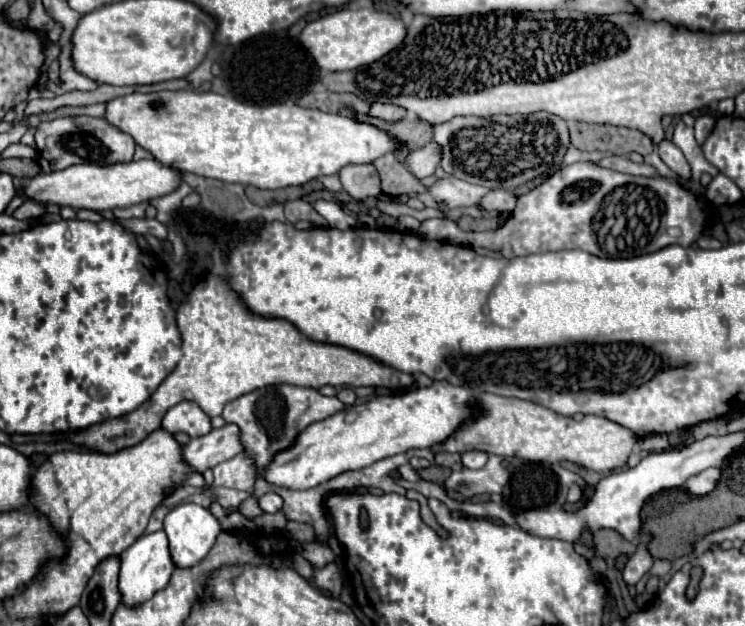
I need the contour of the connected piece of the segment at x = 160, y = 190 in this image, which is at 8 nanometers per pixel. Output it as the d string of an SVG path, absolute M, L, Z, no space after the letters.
M138 159L114 165L70 165L64 171L40 173L30 179L24 193L40 203L68 205L72 209L124 209L136 203L152 201L176 191L182 183L182 171L160 163L158 159Z

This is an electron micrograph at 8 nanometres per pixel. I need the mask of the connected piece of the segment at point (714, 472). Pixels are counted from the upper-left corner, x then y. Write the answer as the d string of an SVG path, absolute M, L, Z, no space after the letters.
M710 467L710 469L700 471L698 475L688 477L688 481L684 483L684 487L686 487L692 495L706 495L706 493L710 493L710 491L716 487L718 477L720 477L720 469Z

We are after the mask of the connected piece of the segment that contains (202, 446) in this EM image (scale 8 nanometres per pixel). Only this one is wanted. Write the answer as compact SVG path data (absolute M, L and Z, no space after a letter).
M236 425L214 429L204 437L192 439L184 447L186 449L182 449L182 459L196 473L204 473L220 461L232 459L234 455L244 451L240 445L240 431L236 429Z

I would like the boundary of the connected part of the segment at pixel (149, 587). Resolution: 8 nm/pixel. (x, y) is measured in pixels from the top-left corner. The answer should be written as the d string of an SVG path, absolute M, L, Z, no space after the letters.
M164 531L146 533L138 537L124 553L120 553L120 575L118 575L118 591L120 591L120 603L124 607L138 607L144 601L148 601L156 591L164 589L170 575L174 571L174 563L170 559L168 551L168 539Z

